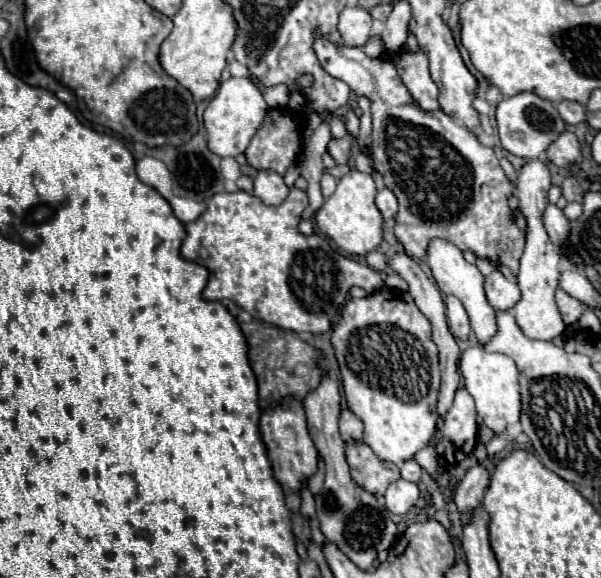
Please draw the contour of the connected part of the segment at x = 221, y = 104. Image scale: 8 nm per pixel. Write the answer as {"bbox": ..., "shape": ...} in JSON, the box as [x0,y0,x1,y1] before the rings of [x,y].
{"bbox":[203,78,269,158],"shape":[[[229,78],[229,80],[221,82],[217,94],[213,96],[213,100],[209,102],[209,106],[203,112],[203,124],[205,124],[205,132],[207,132],[207,148],[221,158],[237,156],[237,154],[245,152],[253,134],[261,126],[267,110],[269,110],[267,102],[263,100],[261,92],[249,78]]]}

